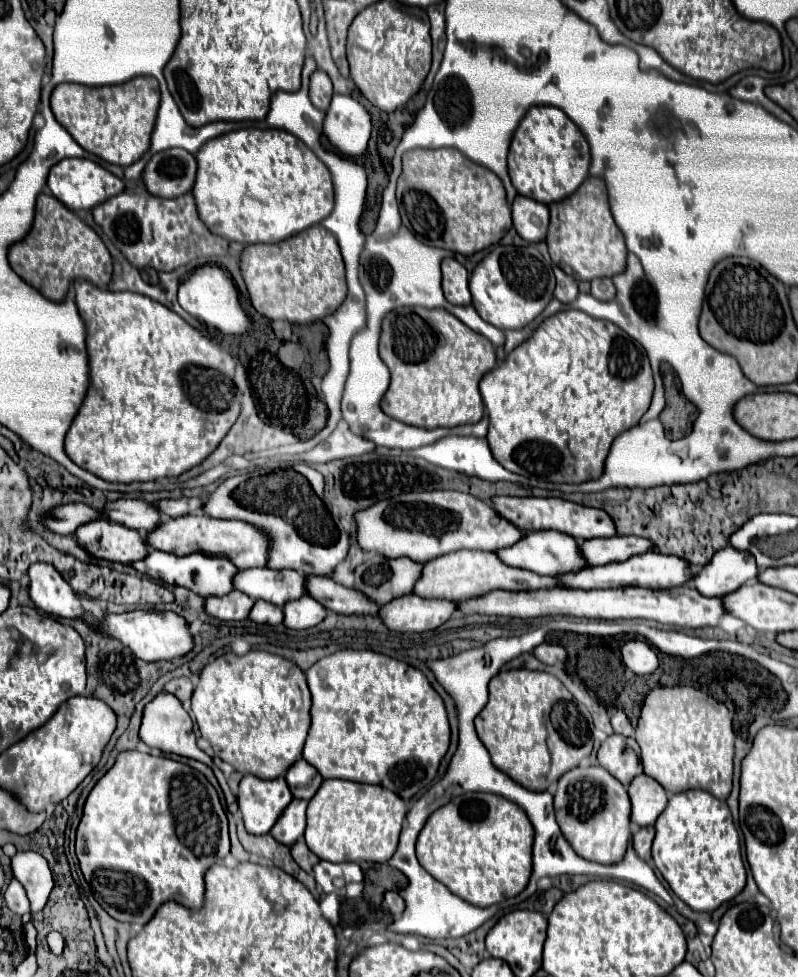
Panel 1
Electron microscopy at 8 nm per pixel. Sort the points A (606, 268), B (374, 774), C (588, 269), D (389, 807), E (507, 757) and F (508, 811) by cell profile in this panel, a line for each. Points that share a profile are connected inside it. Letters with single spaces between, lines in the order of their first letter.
A C
B
D
E
F

